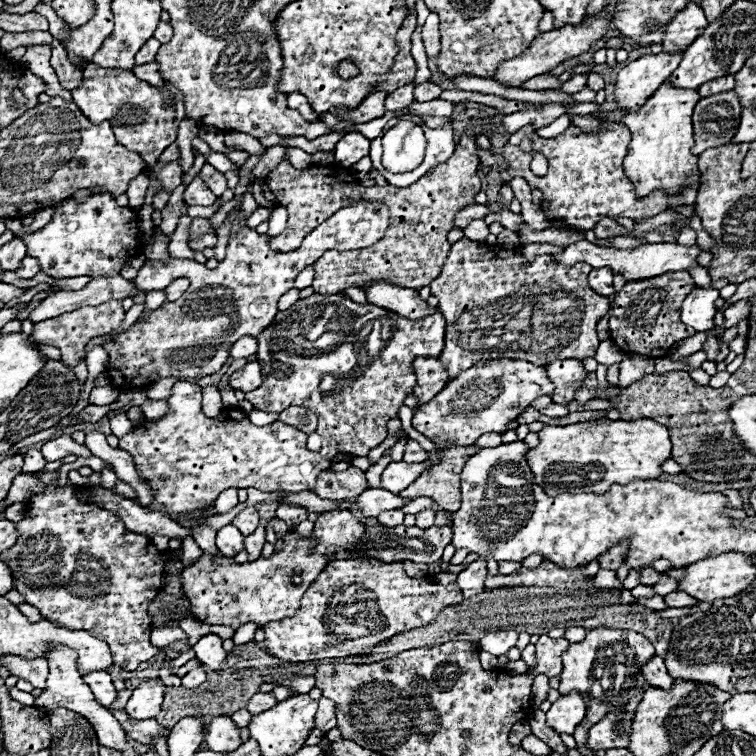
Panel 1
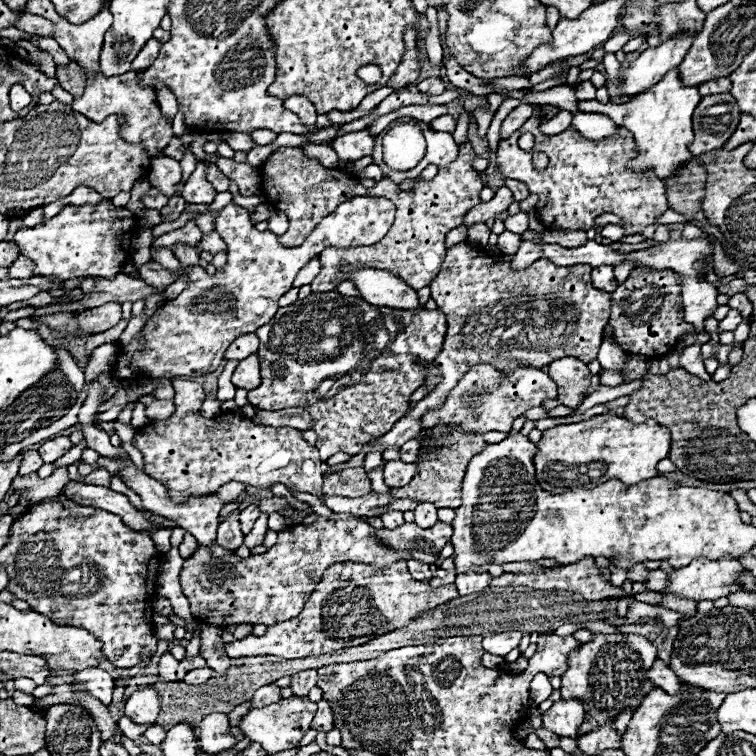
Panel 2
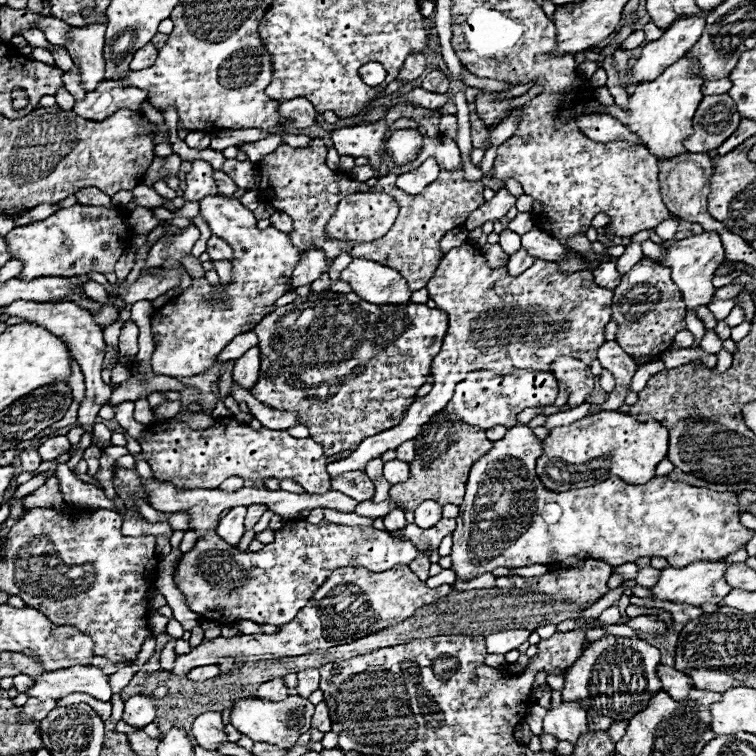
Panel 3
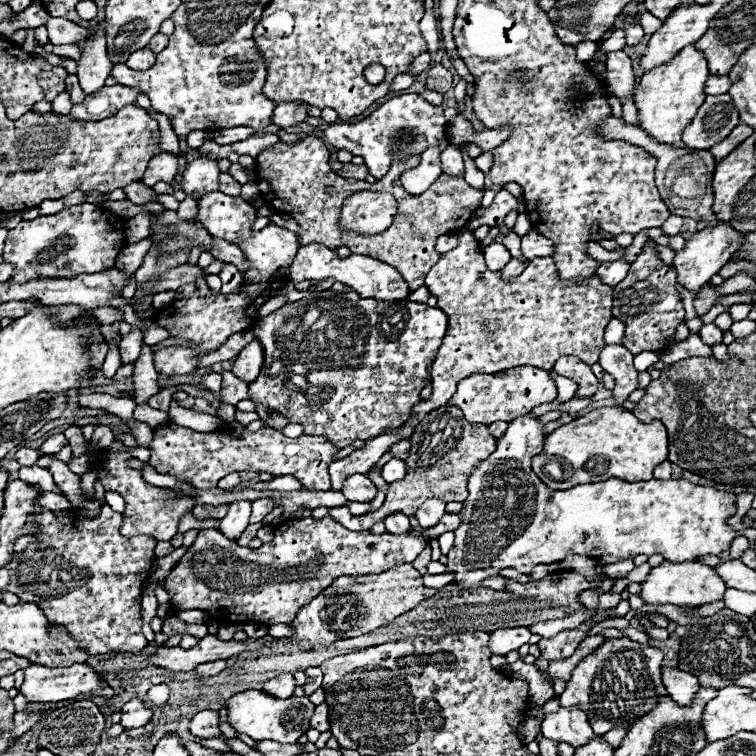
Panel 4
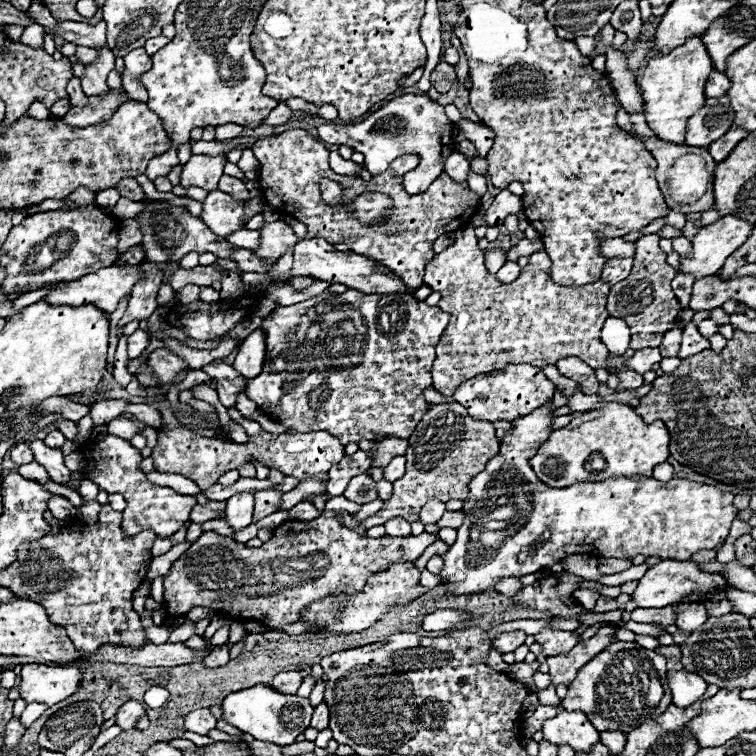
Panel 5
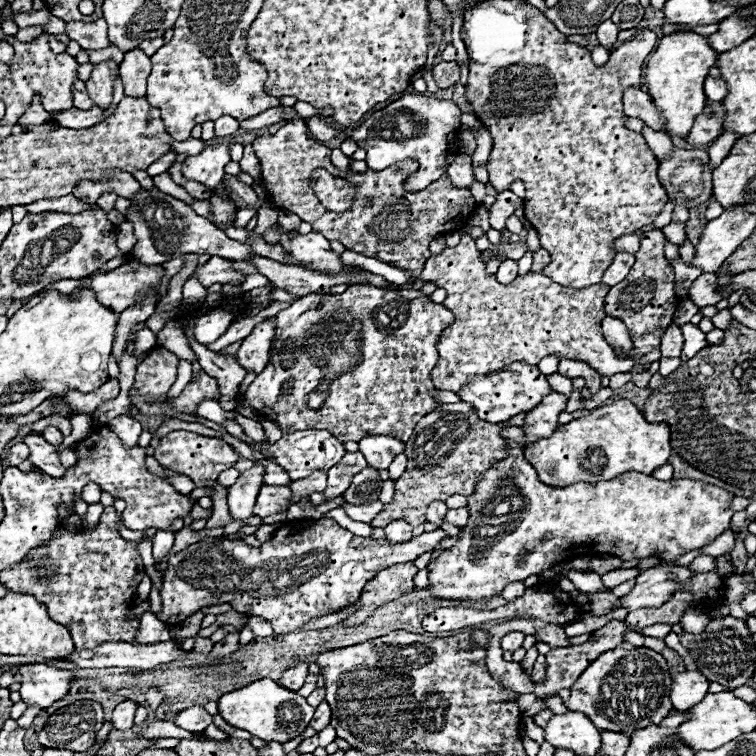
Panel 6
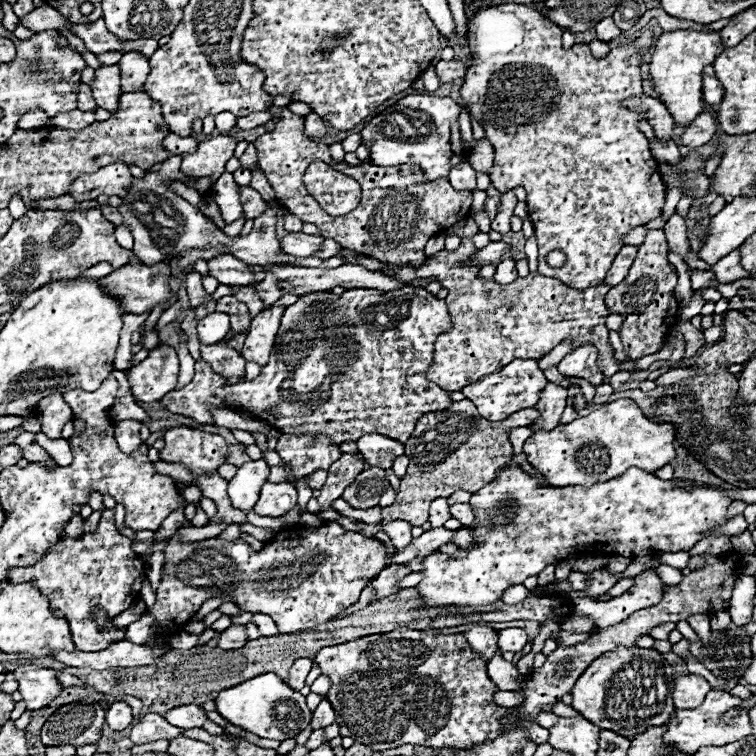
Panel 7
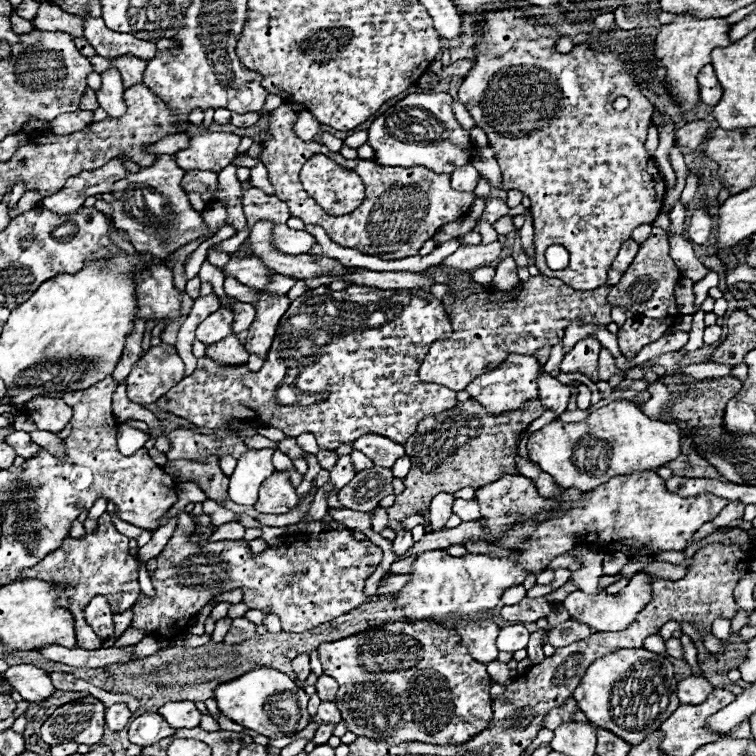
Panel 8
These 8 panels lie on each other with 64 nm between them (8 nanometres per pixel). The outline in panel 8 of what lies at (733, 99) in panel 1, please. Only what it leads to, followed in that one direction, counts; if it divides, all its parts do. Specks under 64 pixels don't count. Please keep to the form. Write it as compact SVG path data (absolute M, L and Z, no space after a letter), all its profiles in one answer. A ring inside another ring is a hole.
M694 120L694 122L688 122L686 126L678 128L676 130L676 146L686 146L686 148L698 148L706 136L710 132L710 124L706 120Z

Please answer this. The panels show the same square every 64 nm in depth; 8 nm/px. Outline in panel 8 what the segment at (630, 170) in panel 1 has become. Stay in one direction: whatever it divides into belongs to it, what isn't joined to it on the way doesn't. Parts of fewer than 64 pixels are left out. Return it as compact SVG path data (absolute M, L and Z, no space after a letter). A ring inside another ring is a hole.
M676 14L676 18L670 24L664 24L656 36L656 58L666 68L668 76L668 88L672 96L678 96L680 110L690 110L698 102L698 82L696 76L710 62L710 52L716 46L728 46L728 32L732 24L726 22L726 18L696 18L692 14Z

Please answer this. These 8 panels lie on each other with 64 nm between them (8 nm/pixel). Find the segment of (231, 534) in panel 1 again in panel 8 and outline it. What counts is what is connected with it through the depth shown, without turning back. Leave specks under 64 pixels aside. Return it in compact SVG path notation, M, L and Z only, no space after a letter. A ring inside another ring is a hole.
M246 448L246 452L238 458L236 470L230 476L228 494L236 504L254 506L258 500L260 484L274 472L270 448Z

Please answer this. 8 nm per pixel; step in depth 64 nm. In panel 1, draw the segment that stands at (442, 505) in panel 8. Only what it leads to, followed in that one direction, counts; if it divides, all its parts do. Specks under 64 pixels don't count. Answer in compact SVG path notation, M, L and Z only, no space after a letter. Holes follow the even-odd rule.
M424 508L422 512L416 514L416 526L418 526L418 528L428 528L428 526L432 526L432 524L434 524L434 516L436 516L436 512L434 512L432 508Z

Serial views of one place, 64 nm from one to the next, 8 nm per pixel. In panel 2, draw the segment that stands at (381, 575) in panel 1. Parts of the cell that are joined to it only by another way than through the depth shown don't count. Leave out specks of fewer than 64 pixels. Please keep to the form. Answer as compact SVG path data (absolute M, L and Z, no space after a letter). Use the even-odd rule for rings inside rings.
M342 562L324 572L310 600L304 604L304 610L296 618L270 626L264 636L250 634L242 640L224 644L224 650L230 658L272 654L282 660L330 654L350 646L360 646L374 636L406 626L422 612L436 608L438 604L444 604L456 596L458 590L454 584L432 588L428 582L414 580L406 570L406 562L396 562L388 568Z

